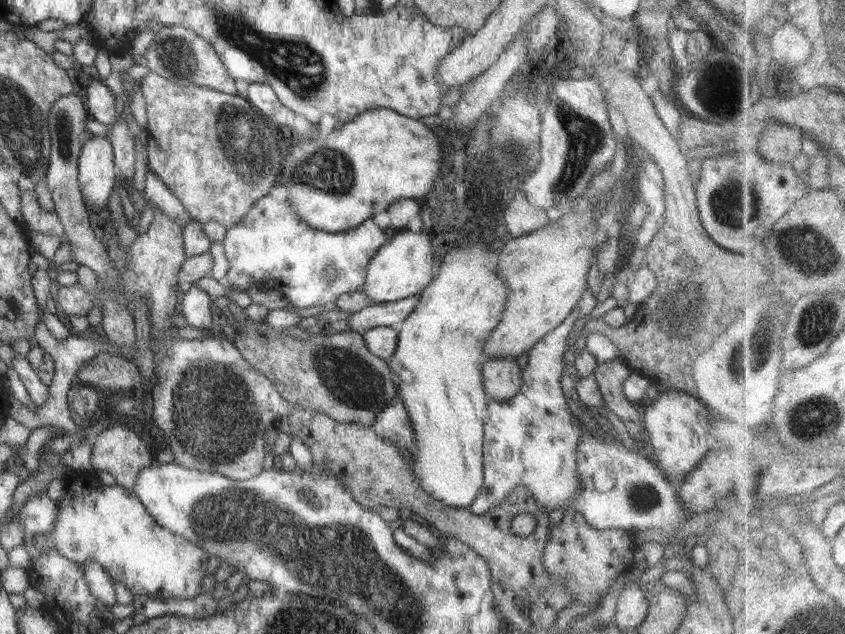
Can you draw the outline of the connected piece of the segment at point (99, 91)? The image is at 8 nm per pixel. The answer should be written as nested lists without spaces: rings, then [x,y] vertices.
[[[93,81],[86,90],[86,108],[98,122],[112,126],[117,120],[115,95],[99,81]]]

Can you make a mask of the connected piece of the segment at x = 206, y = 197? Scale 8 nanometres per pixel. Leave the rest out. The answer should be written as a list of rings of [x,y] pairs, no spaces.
[[[153,70],[146,74],[146,77],[143,78],[140,83],[147,106],[148,122],[145,128],[148,140],[148,154],[151,161],[147,168],[149,168],[150,171],[154,171],[154,173],[162,179],[162,182],[174,193],[174,196],[182,202],[182,206],[184,206],[186,212],[190,214],[192,219],[199,220],[200,223],[220,222],[227,230],[234,226],[234,224],[241,222],[242,218],[246,217],[246,213],[250,211],[250,207],[252,207],[258,199],[268,195],[272,184],[276,184],[278,166],[280,166],[280,162],[282,162],[282,150],[278,150],[278,142],[276,142],[276,138],[274,138],[274,134],[272,134],[274,126],[270,128],[266,123],[268,118],[262,115],[256,107],[252,106],[252,104],[248,102],[248,99],[244,99],[239,95],[225,94],[224,92],[203,88],[202,86],[174,82],[170,79],[167,80],[156,72],[153,72]]]

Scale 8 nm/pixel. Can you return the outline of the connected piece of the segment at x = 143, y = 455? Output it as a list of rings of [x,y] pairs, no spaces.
[[[124,426],[104,430],[92,444],[92,470],[106,470],[116,480],[116,485],[132,490],[138,472],[151,464],[154,453],[148,444]]]

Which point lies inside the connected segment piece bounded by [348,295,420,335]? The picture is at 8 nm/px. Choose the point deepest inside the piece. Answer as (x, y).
(388, 314)

